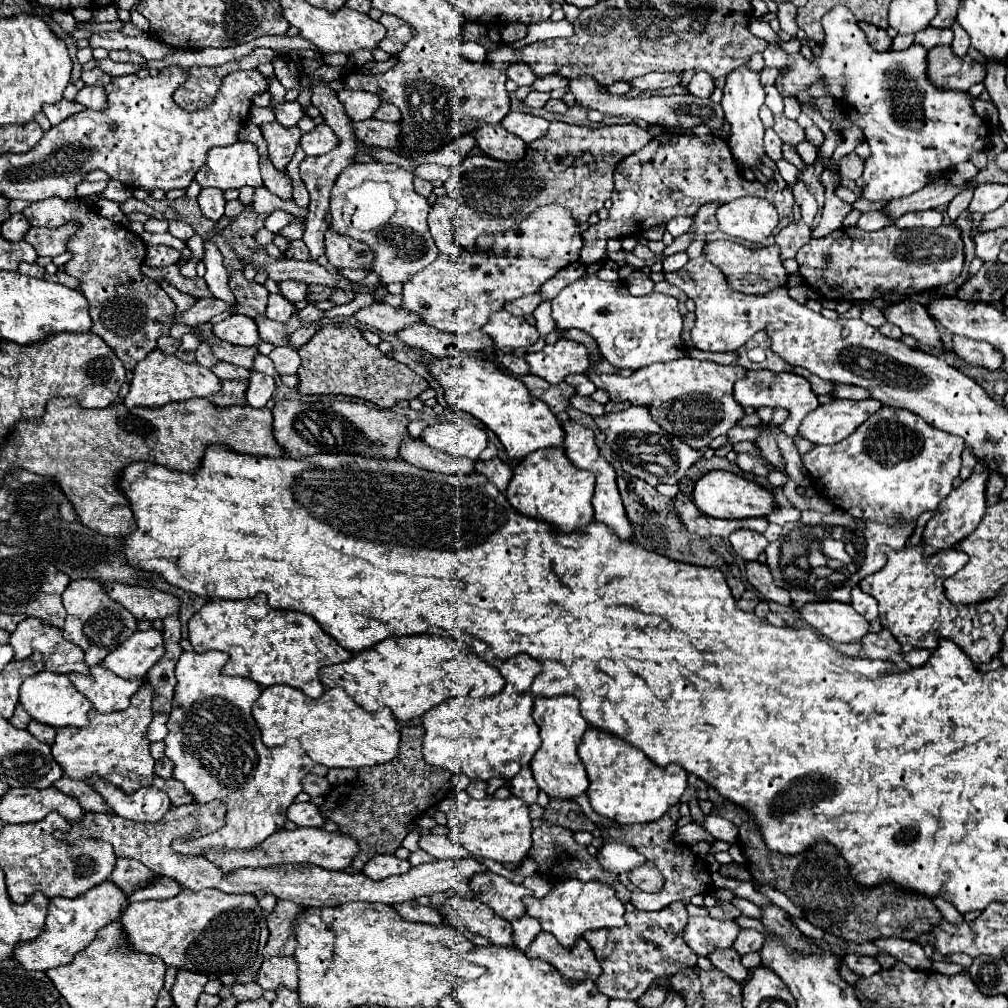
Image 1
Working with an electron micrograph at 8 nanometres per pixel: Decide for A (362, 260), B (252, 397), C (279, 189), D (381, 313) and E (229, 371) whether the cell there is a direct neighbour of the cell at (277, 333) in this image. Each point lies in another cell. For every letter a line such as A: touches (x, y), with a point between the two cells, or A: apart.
A: apart
B: apart
C: apart
D: apart
E: apart

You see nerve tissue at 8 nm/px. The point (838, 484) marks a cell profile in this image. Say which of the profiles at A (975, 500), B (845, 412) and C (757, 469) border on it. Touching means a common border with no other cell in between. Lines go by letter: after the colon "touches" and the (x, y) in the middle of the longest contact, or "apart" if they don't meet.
A: touches (944, 499)
B: touches (852, 431)
C: apart

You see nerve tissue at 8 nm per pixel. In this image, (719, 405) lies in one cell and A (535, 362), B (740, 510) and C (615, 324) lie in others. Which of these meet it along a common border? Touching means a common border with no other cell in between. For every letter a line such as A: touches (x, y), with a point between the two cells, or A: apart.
A: touches (589, 361)
B: apart
C: touches (658, 361)

